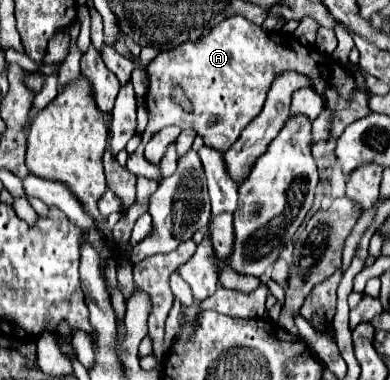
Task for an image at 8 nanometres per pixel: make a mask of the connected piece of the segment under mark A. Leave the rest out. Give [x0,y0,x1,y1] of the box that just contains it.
[127,16,371,178]

